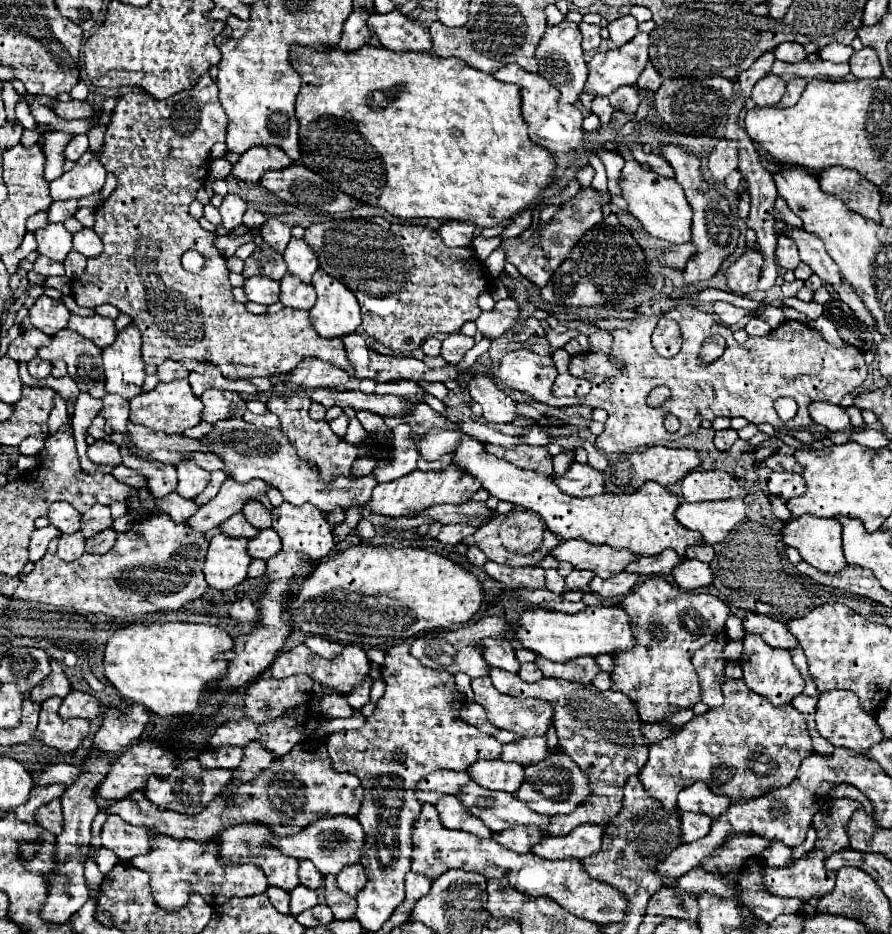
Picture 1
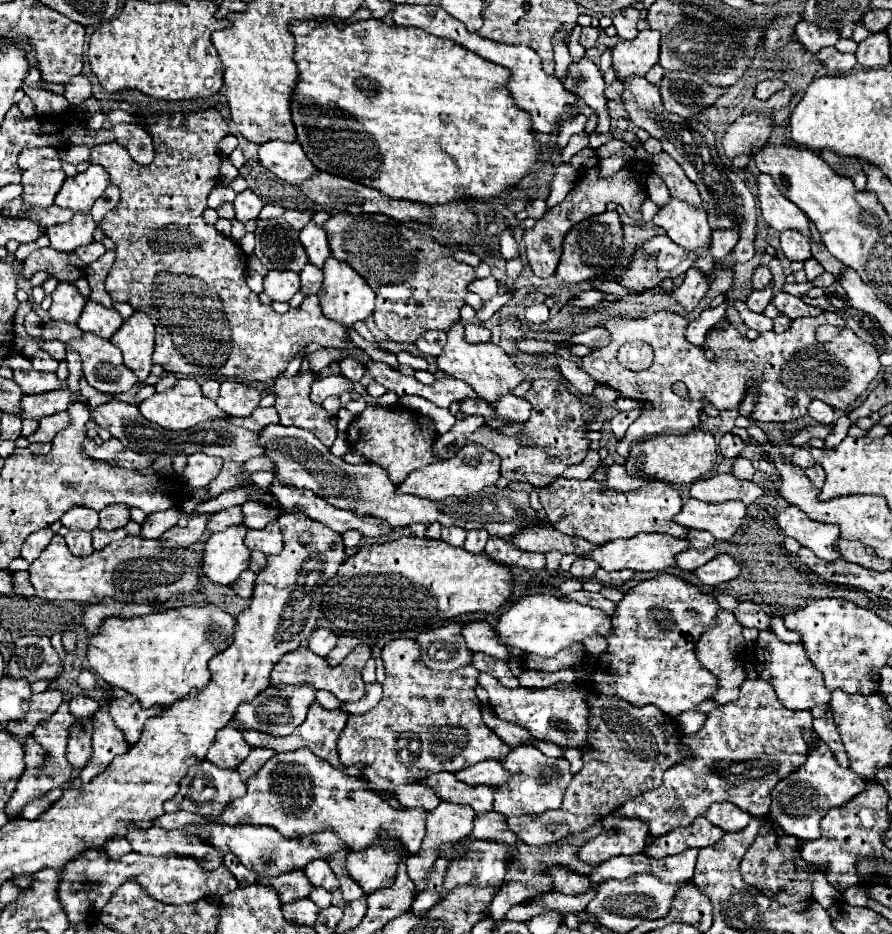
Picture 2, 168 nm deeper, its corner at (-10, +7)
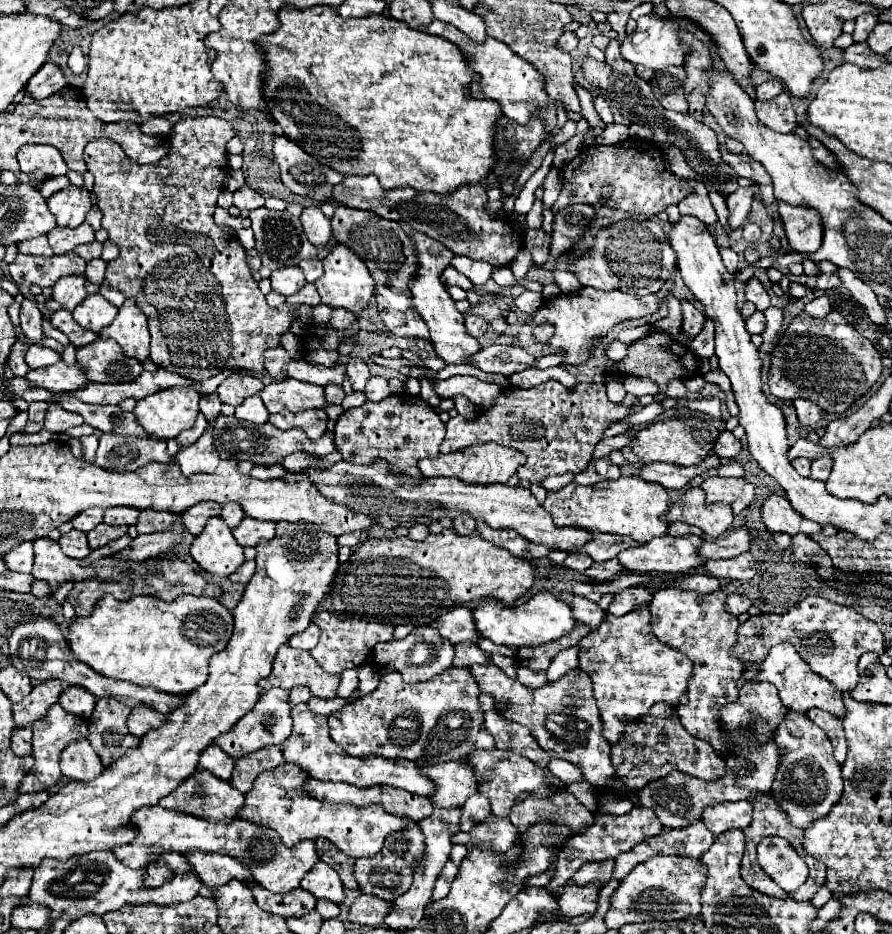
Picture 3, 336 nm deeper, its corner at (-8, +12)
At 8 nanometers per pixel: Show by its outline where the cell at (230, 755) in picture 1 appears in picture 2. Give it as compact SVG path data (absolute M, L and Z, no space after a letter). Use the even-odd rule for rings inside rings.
M226 725L218 735L214 745L208 749L206 759L218 767L238 767L238 763L242 763L248 757L248 743L244 741L242 733L236 731L234 727Z

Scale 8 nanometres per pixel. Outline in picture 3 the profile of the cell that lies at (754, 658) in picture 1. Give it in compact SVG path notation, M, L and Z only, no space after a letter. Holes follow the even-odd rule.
M792 644L774 646L774 650L770 650L766 660L762 662L762 674L758 674L756 680L772 682L778 688L778 696L788 710L808 712L810 708L820 708L838 718L844 718L844 714L846 714L844 702L842 702L842 692L838 688L830 686L830 682L826 682L826 678L820 678L818 674L814 674L806 666L806 662L800 658L800 654L794 650Z

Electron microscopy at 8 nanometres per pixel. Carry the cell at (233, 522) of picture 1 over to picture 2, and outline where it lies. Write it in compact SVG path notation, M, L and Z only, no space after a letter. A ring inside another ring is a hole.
M230 507L230 509L214 513L212 519L210 519L210 523L208 523L208 529L212 533L216 533L216 531L224 531L226 527L240 525L242 521L244 521L244 515L240 515L240 507Z

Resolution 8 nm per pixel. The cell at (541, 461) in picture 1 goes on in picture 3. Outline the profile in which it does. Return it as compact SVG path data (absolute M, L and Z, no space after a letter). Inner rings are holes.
M546 382L534 388L506 388L502 390L502 394L496 398L496 404L488 410L480 410L480 414L472 420L462 418L458 414L456 418L450 418L450 422L446 424L446 438L440 444L440 454L450 454L456 450L462 450L470 444L480 444L480 442L496 442L496 444L504 444L510 448L516 448L520 452L526 454L528 462L536 464L526 464L526 466L540 466L540 478L522 478L528 480L532 484L540 484L546 476L550 474L578 474L584 472L592 460L592 452L594 446L602 440L602 434L606 428L610 428L614 422L620 422L624 418L630 416L630 408L624 404L612 404L606 396L606 386L600 382L592 382L592 384L578 384L574 390L564 388L560 382Z

